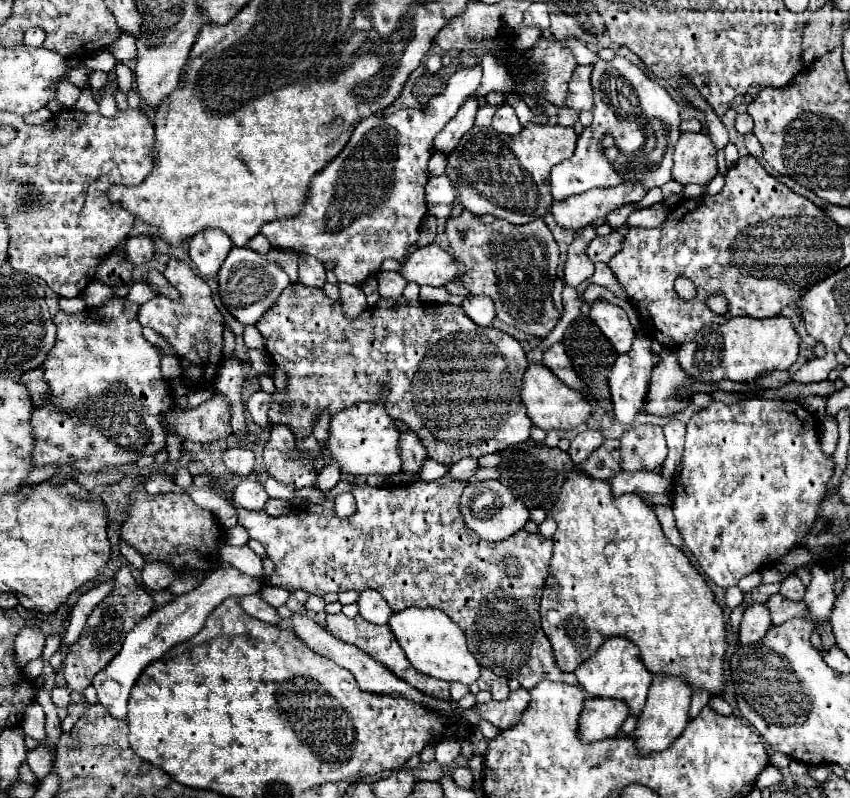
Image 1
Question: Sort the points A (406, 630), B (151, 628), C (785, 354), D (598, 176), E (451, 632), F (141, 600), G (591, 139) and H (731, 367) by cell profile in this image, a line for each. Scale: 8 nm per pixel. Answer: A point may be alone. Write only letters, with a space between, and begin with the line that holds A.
A E
B
C H
D G
F

